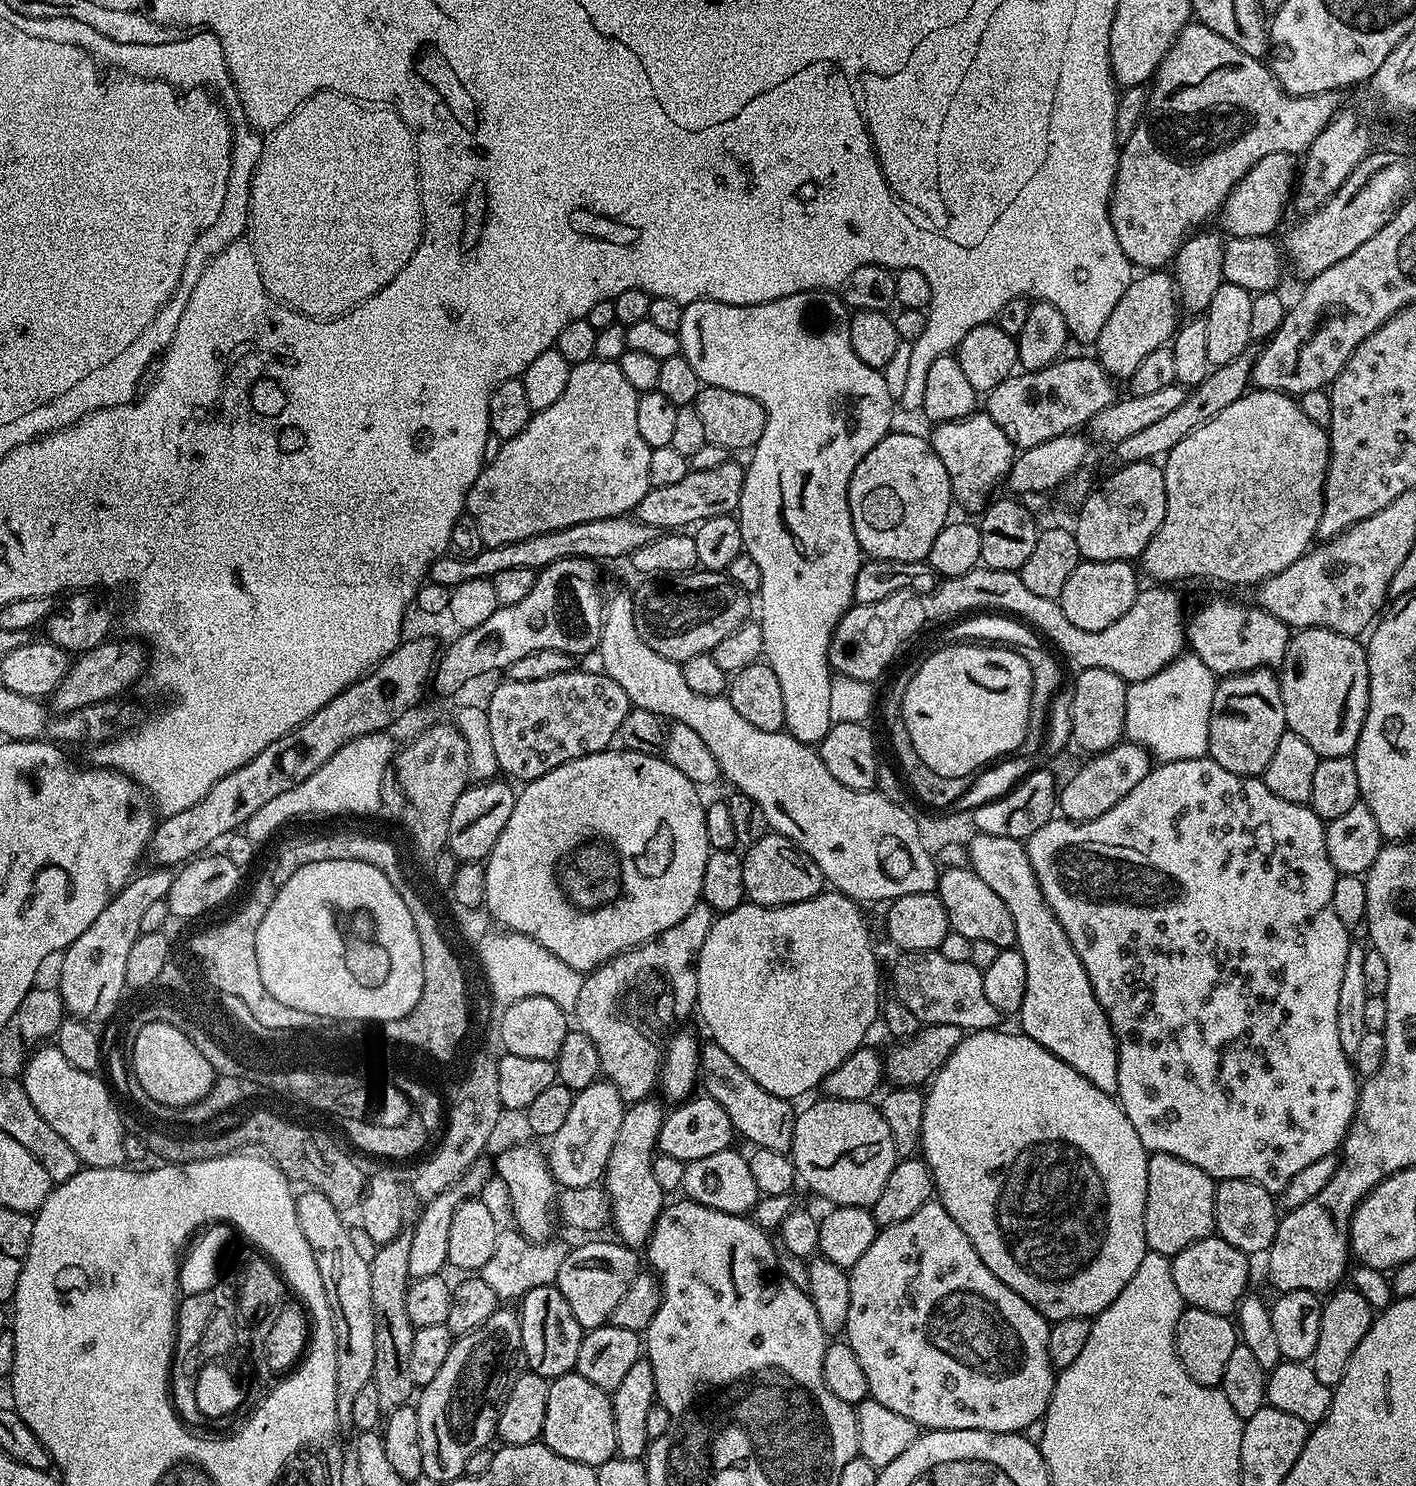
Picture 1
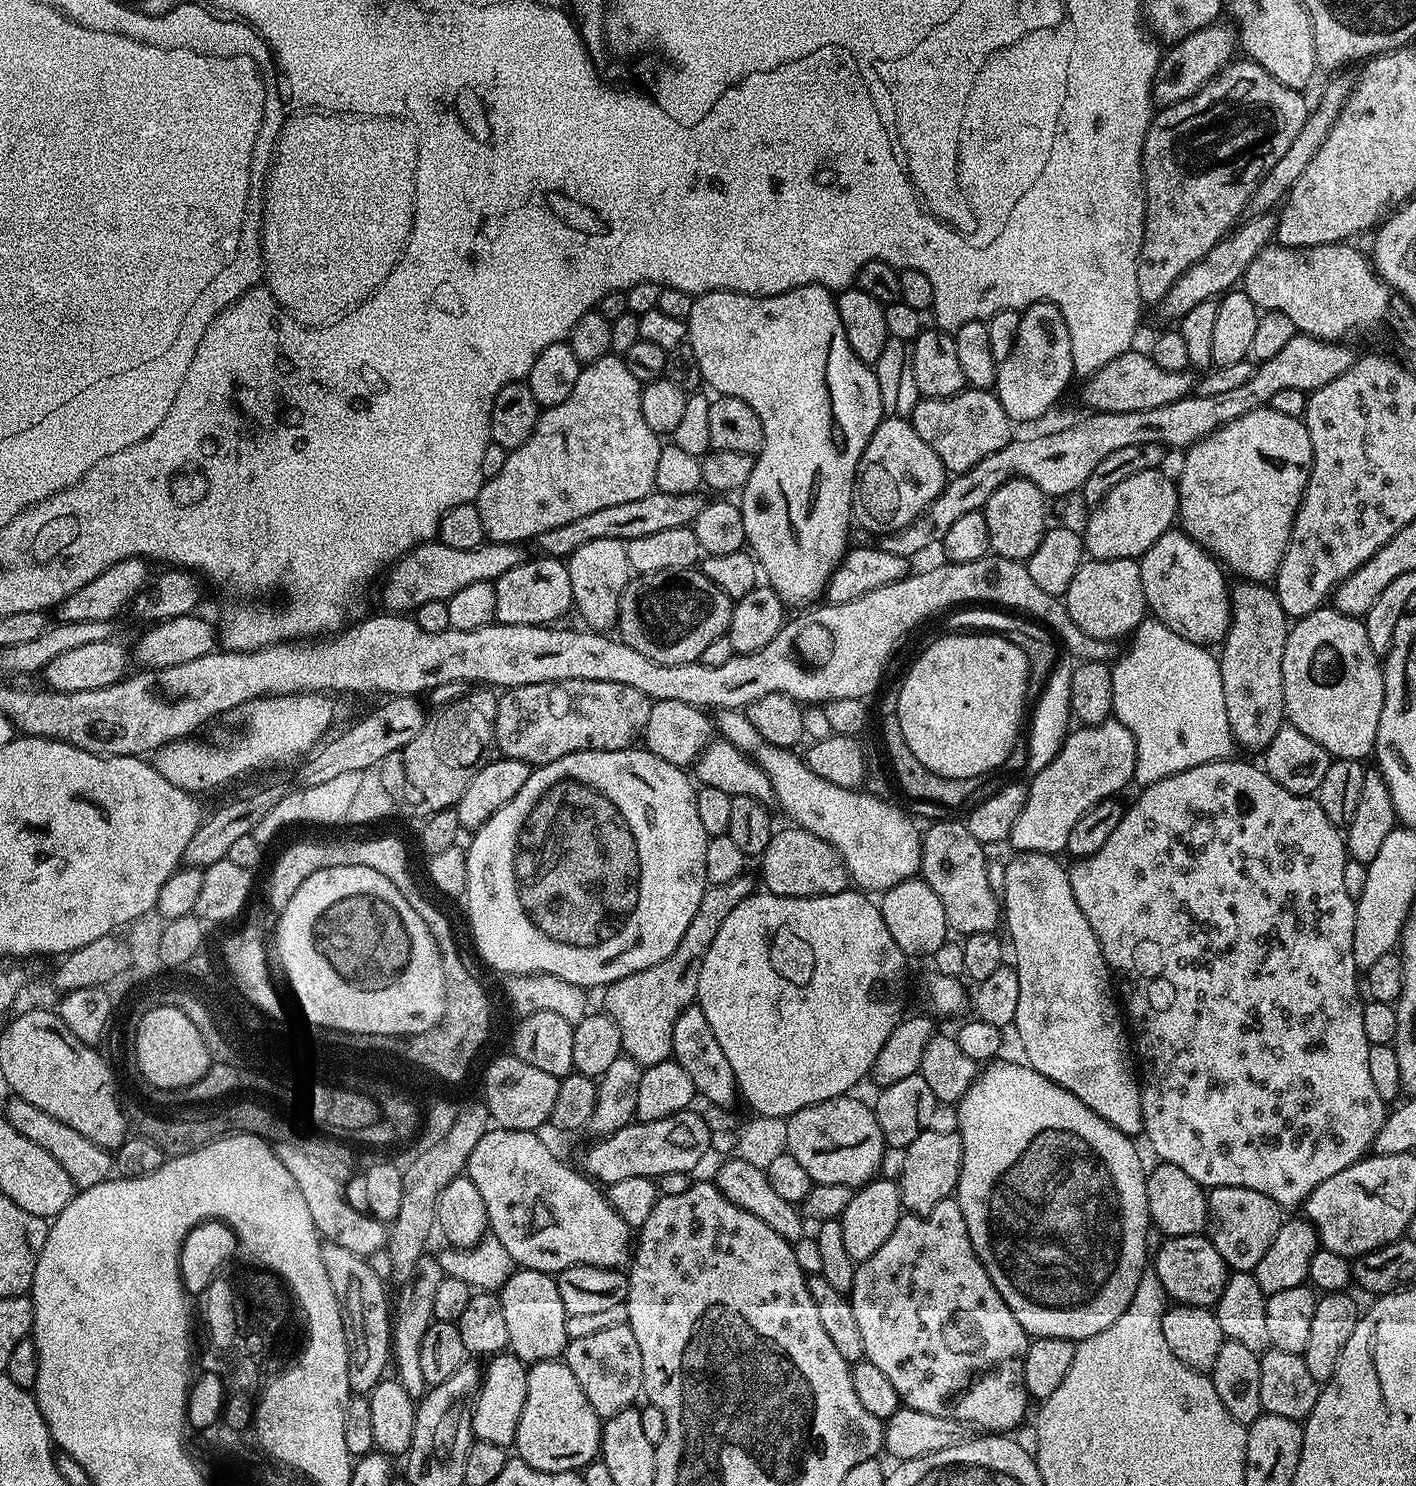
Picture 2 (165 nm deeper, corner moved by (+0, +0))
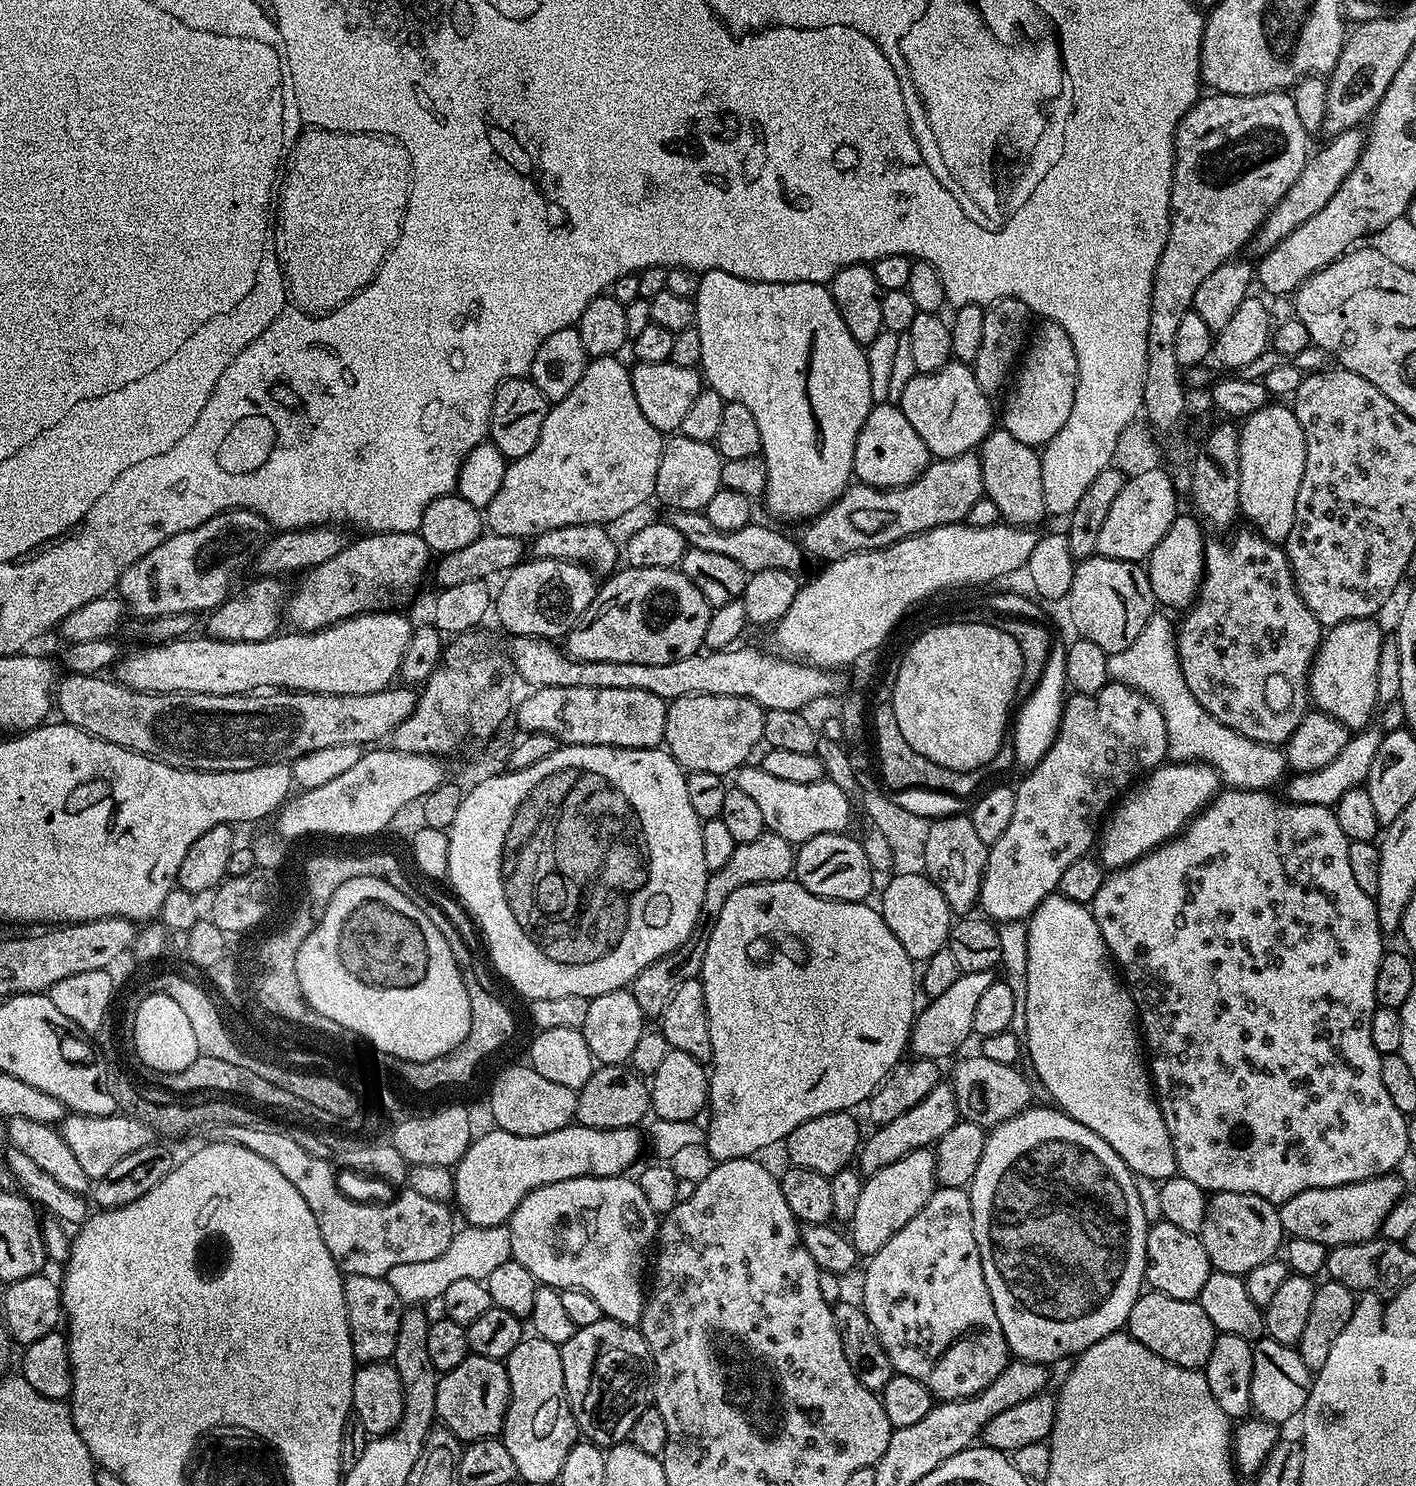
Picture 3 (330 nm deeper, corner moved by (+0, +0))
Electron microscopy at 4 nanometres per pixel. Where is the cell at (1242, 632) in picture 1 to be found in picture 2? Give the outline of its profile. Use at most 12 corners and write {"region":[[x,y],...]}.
{"region":[[1183,530],[1139,557],[1155,619],[1195,644],[1232,625],[1221,561]]}

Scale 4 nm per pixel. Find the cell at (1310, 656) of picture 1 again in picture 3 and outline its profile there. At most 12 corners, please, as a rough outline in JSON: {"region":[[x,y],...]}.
{"region":[[1331,625],[1310,669],[1311,703],[1350,730],[1378,708],[1386,632]]}

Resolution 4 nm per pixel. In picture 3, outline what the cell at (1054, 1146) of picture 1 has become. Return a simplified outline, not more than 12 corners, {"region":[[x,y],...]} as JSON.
{"region":[[1029,1106],[970,1185],[1017,1360],[1128,1323],[1150,1220],[1094,1130]]}

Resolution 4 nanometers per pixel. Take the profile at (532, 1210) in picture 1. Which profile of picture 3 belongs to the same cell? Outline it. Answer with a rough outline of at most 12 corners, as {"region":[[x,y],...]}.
{"region":[[627,1175],[522,1198],[506,1227],[537,1282],[636,1326],[658,1214]]}

